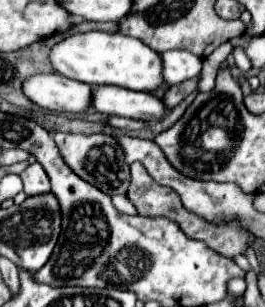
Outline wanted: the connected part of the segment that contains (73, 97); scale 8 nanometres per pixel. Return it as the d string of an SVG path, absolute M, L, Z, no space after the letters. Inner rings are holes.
M38 74L24 82L24 94L52 112L84 114L92 108L92 88L62 74Z

